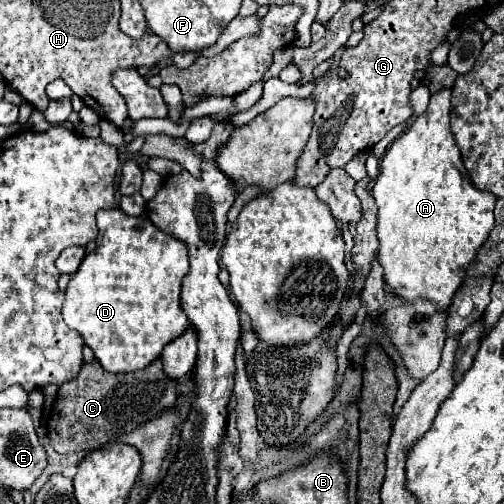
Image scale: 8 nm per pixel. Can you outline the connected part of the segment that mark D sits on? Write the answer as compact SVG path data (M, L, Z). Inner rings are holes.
M120 207L98 211L96 223L98 247L84 257L78 271L70 277L62 317L72 331L82 335L100 365L110 373L138 371L160 357L164 345L188 327L188 317L180 303L180 283L188 273L188 247L180 239L160 231L150 219L130 217Z

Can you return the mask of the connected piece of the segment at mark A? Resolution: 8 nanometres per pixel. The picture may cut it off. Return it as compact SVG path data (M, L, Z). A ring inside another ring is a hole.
M442 89L430 97L428 109L406 127L380 159L380 175L372 187L378 205L378 255L386 283L404 301L424 297L434 301L438 309L446 309L460 289L470 261L494 227L492 211L496 205L496 197L490 191L476 189L464 167L460 147L450 131L450 95L450 89Z

